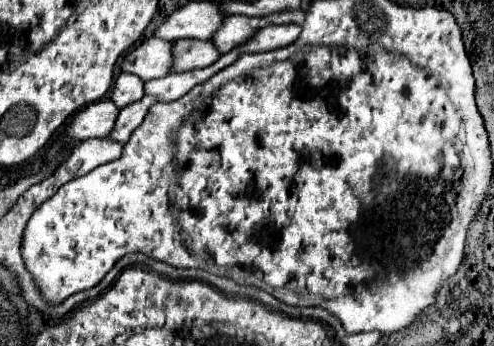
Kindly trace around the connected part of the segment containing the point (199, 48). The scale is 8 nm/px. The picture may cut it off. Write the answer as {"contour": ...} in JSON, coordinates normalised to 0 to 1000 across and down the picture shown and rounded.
{"contour":[[[362,113],[350,124],[350,188],[346,205],[366,211],[366,205],[387,205],[387,199],[407,199],[443,165],[435,147],[435,130],[423,118],[399,118],[399,113]]]}

